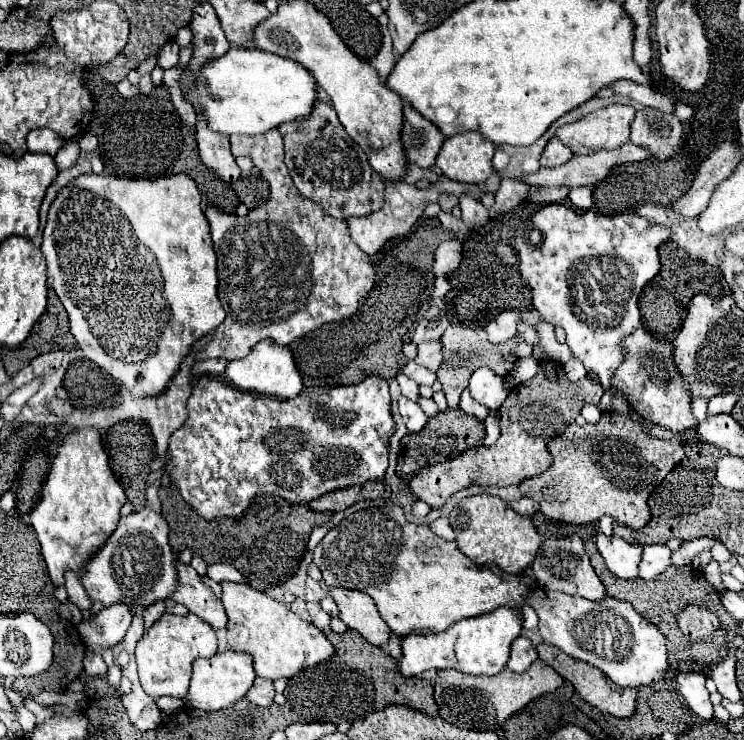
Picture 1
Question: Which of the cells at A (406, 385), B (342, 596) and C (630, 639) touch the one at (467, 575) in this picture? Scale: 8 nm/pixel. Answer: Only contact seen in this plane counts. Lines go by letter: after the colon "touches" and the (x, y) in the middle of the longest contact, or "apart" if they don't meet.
A: apart
B: touches (372, 602)
C: touches (528, 593)

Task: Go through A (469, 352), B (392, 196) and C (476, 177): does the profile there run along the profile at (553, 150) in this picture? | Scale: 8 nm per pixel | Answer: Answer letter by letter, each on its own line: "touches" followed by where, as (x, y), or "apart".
A: apart
B: apart
C: apart

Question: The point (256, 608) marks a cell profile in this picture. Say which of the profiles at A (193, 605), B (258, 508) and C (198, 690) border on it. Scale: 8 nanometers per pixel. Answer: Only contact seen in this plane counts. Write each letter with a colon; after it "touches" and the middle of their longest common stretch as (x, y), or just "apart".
A: touches (225, 612)
B: touches (254, 587)
C: touches (251, 657)

